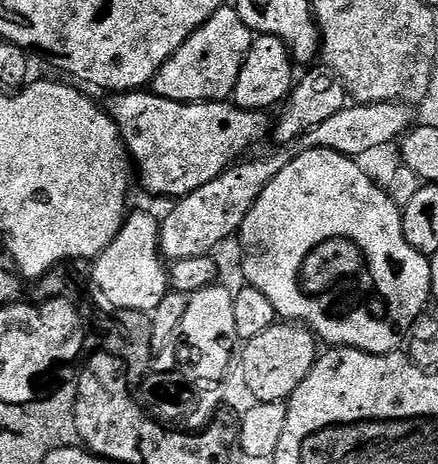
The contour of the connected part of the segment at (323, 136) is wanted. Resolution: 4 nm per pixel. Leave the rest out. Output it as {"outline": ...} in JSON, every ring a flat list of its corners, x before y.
{"outline":[[356,103,344,106,334,113,334,117,322,121,322,125,314,125,314,129,304,131,294,141,281,144,276,149,278,151,264,155,261,159,249,158,237,162,214,177,210,185,202,185,202,189,194,189,194,193,185,195,160,223,160,254,168,261,211,256,219,243,226,242,231,235,233,238,239,232,262,189,266,189,266,185,270,185,270,181,274,181,274,177,278,177,278,173,282,173,290,161,302,157,302,153,321,147,357,157,376,145,396,143,408,134,413,123,413,108,406,103]]}

